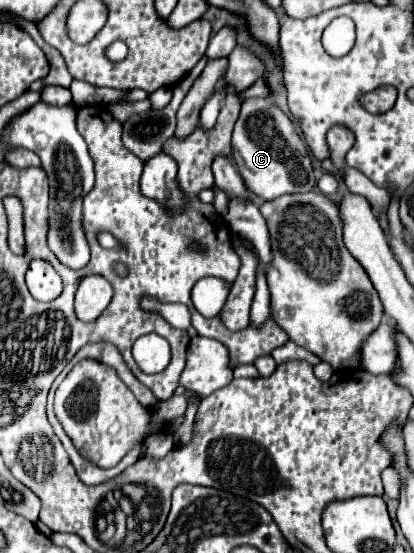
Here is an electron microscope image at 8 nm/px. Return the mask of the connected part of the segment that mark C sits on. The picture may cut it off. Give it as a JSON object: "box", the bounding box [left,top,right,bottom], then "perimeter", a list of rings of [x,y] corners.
{"box":[232,98,315,202],"perimeter":[[[247,98],[241,102],[241,112],[235,122],[232,157],[247,190],[261,202],[283,194],[309,192],[315,188],[315,174],[305,142],[295,130],[287,114],[283,114],[267,98]]]}

